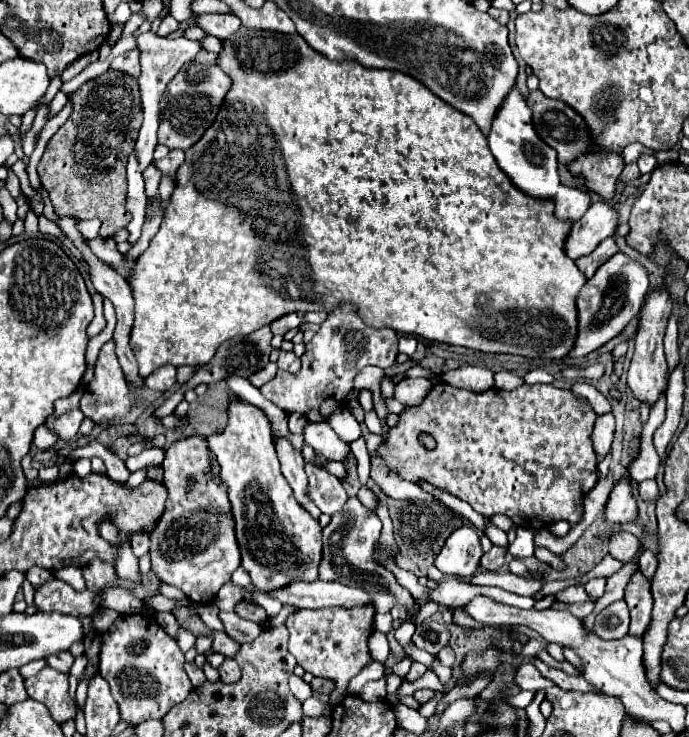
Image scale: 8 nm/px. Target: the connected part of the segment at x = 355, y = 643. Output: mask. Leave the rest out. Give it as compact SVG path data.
M324 607L324 609L298 609L286 619L290 631L290 653L296 657L308 673L316 677L334 679L338 685L330 695L332 705L338 705L346 697L348 681L370 661L368 637L374 631L374 607Z

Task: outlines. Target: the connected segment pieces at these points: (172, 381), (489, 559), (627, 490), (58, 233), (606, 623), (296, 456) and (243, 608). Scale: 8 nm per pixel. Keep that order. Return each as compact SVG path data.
M164 365L162 369L158 369L150 377L146 377L146 385L154 391L166 393L170 387L176 385L176 367L174 365Z
M492 547L488 553L482 555L480 567L486 571L500 571L504 561L506 561L506 551L502 547Z
M626 467L626 475L618 479L618 483L614 485L608 497L604 519L610 525L626 525L638 521L638 503L634 499L634 485L628 467Z
M41 214L38 217L38 223L39 223L39 231L42 234L50 235L51 237L58 239L63 244L63 246L66 249L68 249L68 251L71 252L73 256L75 256L82 262L84 271L86 272L88 271L88 265L84 261L80 251L78 251L78 249L74 247L72 242L63 235L62 231L58 228L58 226L55 223L46 219L46 217L43 214Z
M614 601L602 609L594 621L594 633L602 639L622 639L628 633L630 609L624 601Z
M278 439L276 441L276 453L282 465L282 475L286 477L286 481L290 483L296 501L314 517L318 519L322 515L322 511L314 505L314 501L308 497L308 477L304 473L304 459L302 453L296 451L288 439Z
M238 603L236 605L236 613L242 617L242 619L248 619L248 621L256 621L256 623L266 623L268 621L268 615L266 615L266 611L262 609L262 607L258 607L258 605L246 605L246 603Z

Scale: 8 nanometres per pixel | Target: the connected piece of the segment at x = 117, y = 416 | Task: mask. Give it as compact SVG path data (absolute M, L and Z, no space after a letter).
M110 339L102 349L100 349L100 355L98 355L98 361L96 361L96 375L94 375L94 381L86 387L86 393L82 395L82 401L80 401L80 409L86 417L90 417L94 423L118 423L124 415L130 413L132 409L132 403L130 403L130 389L128 389L128 383L122 375L122 367L118 363L118 357L116 357L116 345L114 345L114 339Z

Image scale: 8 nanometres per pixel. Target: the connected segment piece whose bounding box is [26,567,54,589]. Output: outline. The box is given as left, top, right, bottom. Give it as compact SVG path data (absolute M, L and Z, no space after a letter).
M34 567L34 569L30 569L30 571L26 573L26 579L34 585L34 589L36 589L36 587L40 587L42 583L46 583L46 579L50 581L52 577L54 577L54 575L52 575L50 571L42 571L40 567Z

